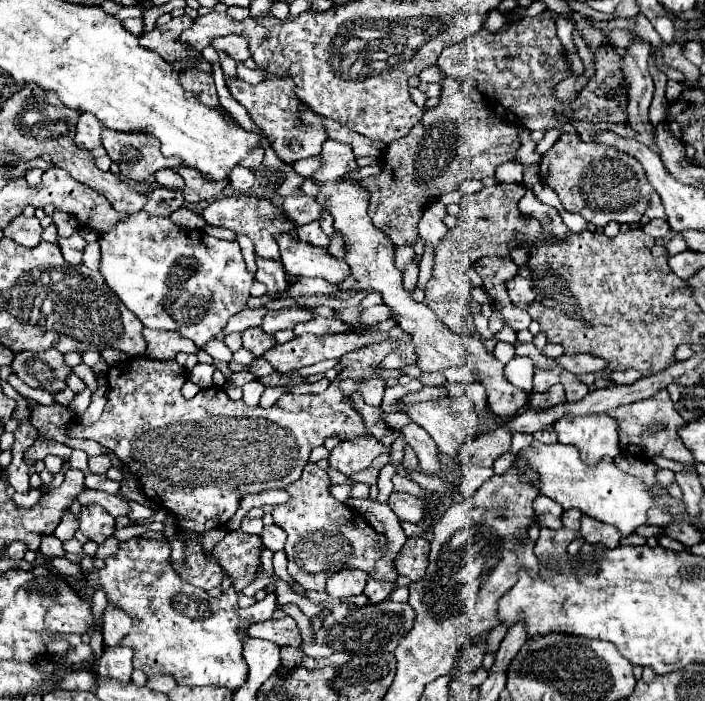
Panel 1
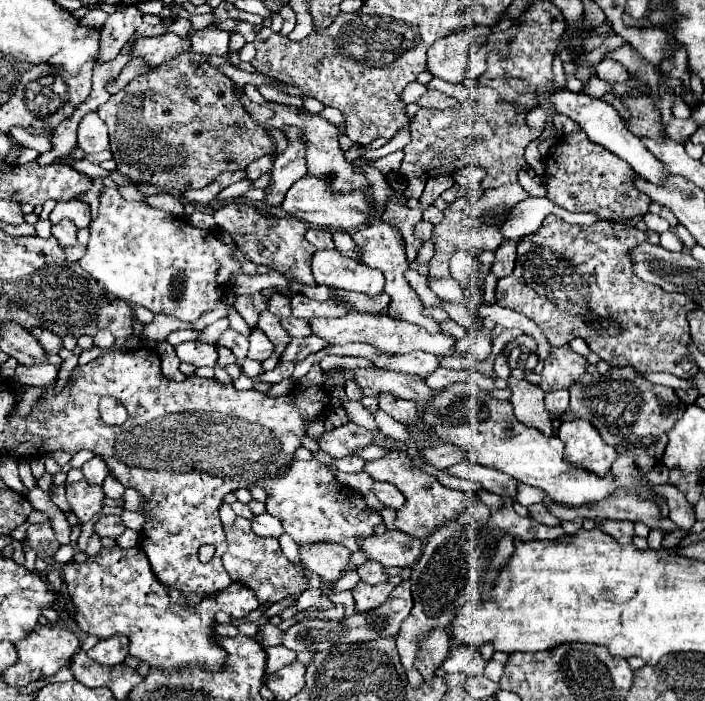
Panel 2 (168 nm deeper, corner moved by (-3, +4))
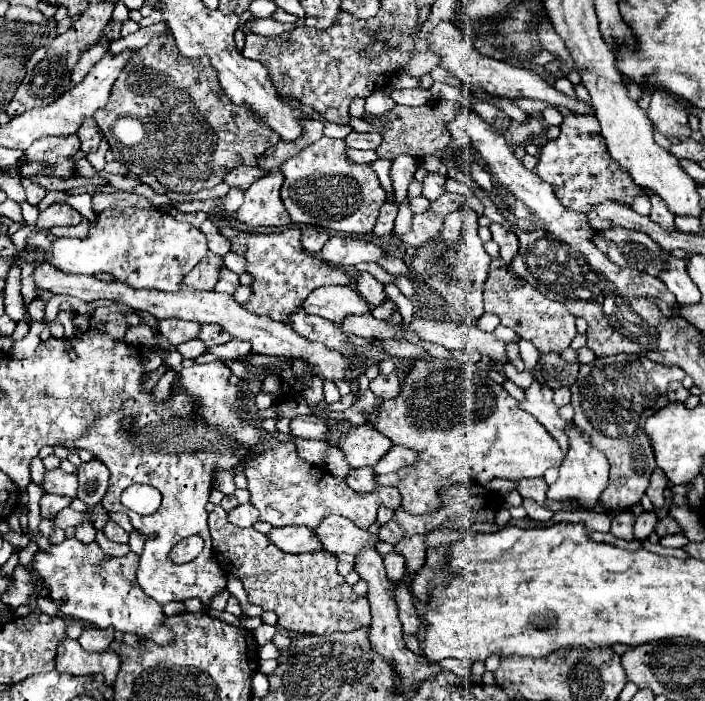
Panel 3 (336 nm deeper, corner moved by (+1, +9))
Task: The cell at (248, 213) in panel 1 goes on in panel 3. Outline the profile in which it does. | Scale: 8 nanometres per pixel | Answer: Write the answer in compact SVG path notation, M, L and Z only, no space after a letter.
M223 226L221 234L231 242L231 252L235 252L247 260L245 272L251 274L251 278L253 278L253 282L251 282L253 294L243 304L243 308L253 312L253 314L265 314L273 320L283 322L283 324L291 324L289 316L303 308L305 296L309 296L315 288L327 286L327 284L353 286L355 278L351 272L347 272L345 268L329 266L327 262L309 256L301 248L301 242L299 242L301 230L295 226L289 226L281 232L273 232L273 236L269 236L269 234L245 234L245 232L239 232L235 228Z

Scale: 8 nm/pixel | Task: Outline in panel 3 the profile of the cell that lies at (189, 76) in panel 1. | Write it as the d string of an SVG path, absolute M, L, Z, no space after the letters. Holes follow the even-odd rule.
M171 32L153 36L147 46L133 52L131 60L125 64L111 88L109 102L103 110L95 112L95 122L107 138L115 160L127 164L129 176L137 178L143 174L153 174L169 190L185 194L221 184L223 176L241 164L257 166L257 158L279 140L277 132L257 120L249 106L237 106L225 96L225 92L221 92L217 72L208 57L183 58ZM121 118L133 118L133 126L121 128Z

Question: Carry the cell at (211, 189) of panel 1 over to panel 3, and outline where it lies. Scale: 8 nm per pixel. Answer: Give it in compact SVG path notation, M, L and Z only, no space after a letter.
M241 166L241 168L233 168L233 172L229 172L229 176L225 176L225 184L229 184L231 188L247 190L255 180L263 178L265 174L269 174L269 170L255 168L255 166Z

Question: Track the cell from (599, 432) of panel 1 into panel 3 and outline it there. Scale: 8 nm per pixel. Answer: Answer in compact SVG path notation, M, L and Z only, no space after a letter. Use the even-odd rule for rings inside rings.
M571 428L567 432L569 436L569 452L559 468L559 478L553 486L549 486L547 490L547 508L557 512L557 510L575 510L575 508L583 508L583 510L593 510L601 492L607 486L607 476L609 476L609 462L605 460L605 456L601 456L601 452L593 450L589 444L589 438L585 438L581 434L579 428ZM583 498L595 502L595 504L583 504Z

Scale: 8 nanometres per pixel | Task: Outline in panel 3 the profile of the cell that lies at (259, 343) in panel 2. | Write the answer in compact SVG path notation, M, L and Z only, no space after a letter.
M233 338L231 342L207 348L207 352L215 354L219 360L241 360L243 356L247 356L251 352L251 344L239 338Z

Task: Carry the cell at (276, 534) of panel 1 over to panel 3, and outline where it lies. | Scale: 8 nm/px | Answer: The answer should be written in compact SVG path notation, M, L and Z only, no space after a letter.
M239 504L229 512L229 522L237 526L253 526L253 522L257 520L259 520L257 510L251 504Z

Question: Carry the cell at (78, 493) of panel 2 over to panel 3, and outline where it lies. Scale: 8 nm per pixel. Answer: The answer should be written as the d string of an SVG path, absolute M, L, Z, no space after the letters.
M61 468L45 470L41 490L45 494L63 494L63 496L77 498L77 476L75 474L65 474Z

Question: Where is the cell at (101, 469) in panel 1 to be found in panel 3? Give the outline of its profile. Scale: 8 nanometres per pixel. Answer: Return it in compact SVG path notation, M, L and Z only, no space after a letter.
M91 460L77 468L77 498L87 506L97 506L109 488L109 470L103 462Z

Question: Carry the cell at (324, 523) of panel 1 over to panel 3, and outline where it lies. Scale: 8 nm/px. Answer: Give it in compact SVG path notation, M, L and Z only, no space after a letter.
M281 442L277 448L253 456L245 464L245 476L247 490L251 494L249 502L259 510L259 520L269 522L271 526L297 524L313 528L313 524L319 524L321 518L337 514L367 530L375 522L379 506L389 506L395 510L401 506L399 492L393 486L379 486L373 492L365 494L353 492L347 488L343 478L335 478L327 470L301 460L295 452L293 442Z

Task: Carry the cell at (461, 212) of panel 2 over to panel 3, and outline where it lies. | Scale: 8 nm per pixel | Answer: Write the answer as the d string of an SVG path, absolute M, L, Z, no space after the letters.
M445 192L443 196L439 196L437 200L433 200L429 204L429 208L423 214L415 214L413 216L413 226L407 234L403 234L399 240L409 244L409 246L419 246L425 244L429 240L433 240L435 236L439 236L441 228L443 228L443 220L449 212L457 210L461 206L461 194L451 194Z

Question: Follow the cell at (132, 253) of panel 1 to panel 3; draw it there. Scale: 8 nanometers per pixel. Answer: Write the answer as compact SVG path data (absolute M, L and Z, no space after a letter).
M125 210L103 212L97 216L97 226L91 228L85 240L55 238L45 252L43 262L67 274L97 274L109 272L115 280L127 282L133 288L179 290L179 282L205 254L207 238L201 230L187 222L177 222L169 214L157 210Z

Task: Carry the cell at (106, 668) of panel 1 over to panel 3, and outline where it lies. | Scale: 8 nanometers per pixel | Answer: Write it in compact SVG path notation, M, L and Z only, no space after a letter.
M85 626L81 636L79 636L79 644L87 650L87 652L105 652L109 650L109 644L115 638L115 630L113 628L95 628L95 626Z

